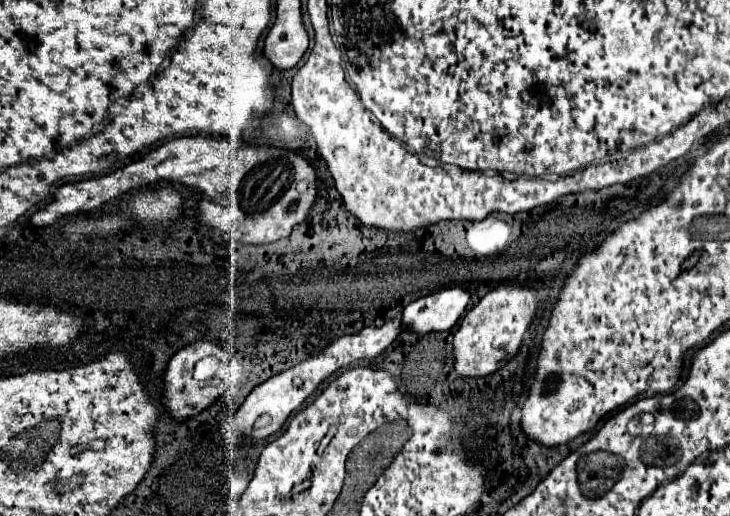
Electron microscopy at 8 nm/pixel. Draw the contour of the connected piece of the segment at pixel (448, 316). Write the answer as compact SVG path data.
M445 288L411 302L401 316L405 330L413 334L445 332L453 328L469 304L469 292L463 288Z

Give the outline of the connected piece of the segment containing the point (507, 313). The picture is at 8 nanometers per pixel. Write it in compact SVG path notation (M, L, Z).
M505 284L489 294L485 294L477 306L473 306L461 320L453 336L453 370L461 378L481 378L489 376L501 366L505 366L517 352L523 334L527 332L529 324L533 322L537 312L535 304L535 288L519 286L519 284Z

